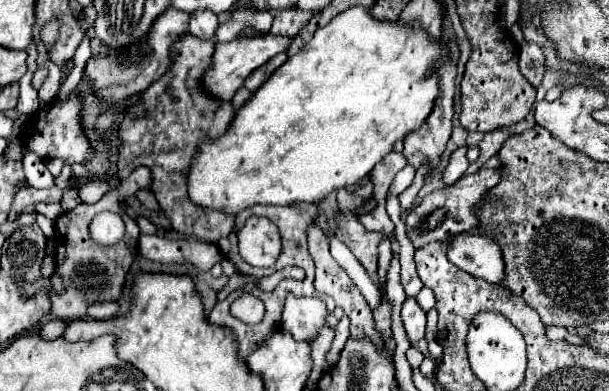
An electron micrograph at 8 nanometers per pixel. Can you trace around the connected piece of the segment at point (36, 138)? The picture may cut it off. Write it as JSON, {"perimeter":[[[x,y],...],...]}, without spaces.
{"perimeter":[[[73,90],[67,96],[67,100],[61,100],[59,96],[55,96],[53,102],[43,106],[33,116],[29,130],[27,130],[27,124],[25,124],[25,128],[23,128],[23,154],[35,152],[45,162],[53,160],[53,158],[61,158],[65,164],[91,162],[93,156],[95,156],[95,148],[93,148],[91,140],[87,138],[87,134],[83,130],[81,108],[83,108],[83,98],[81,98],[79,90]]]}

